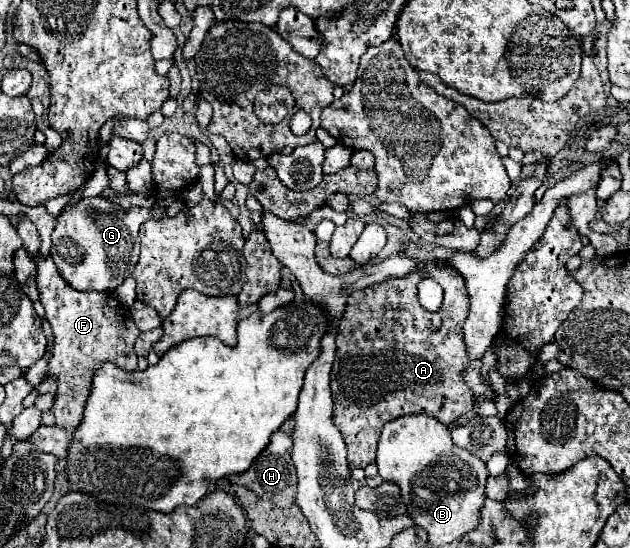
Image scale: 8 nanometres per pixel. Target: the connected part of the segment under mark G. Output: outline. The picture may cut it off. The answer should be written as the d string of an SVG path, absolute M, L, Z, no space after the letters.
M94 196L94 198L82 198L76 204L66 204L62 208L62 212L56 218L56 226L52 232L52 258L54 264L60 272L60 276L76 290L96 290L96 292L114 292L116 286L120 286L134 270L136 262L138 262L138 254L140 254L140 238L138 238L138 228L144 220L158 220L166 214L164 208L152 206L152 208L130 208L124 210L122 206L102 198L102 196Z

